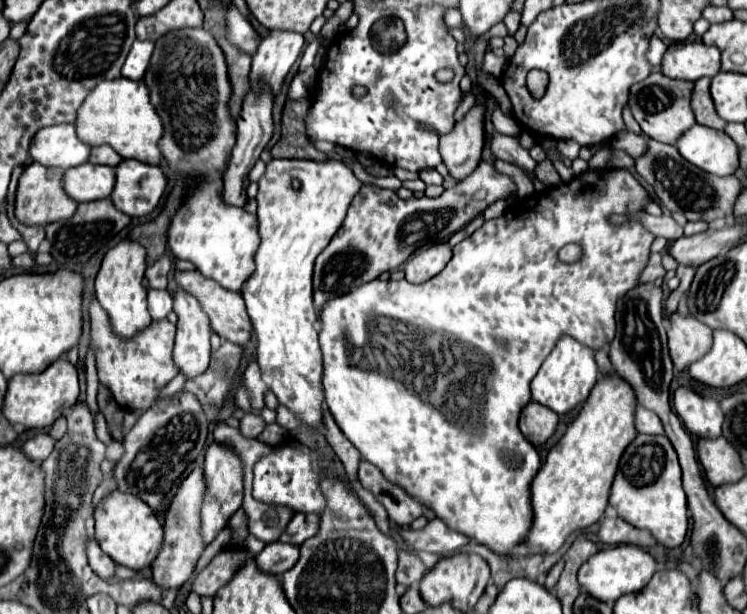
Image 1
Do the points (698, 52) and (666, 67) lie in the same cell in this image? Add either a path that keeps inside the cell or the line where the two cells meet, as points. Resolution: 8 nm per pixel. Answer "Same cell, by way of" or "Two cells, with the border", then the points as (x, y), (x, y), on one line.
Same cell, by way of (689, 55), (681, 65)

